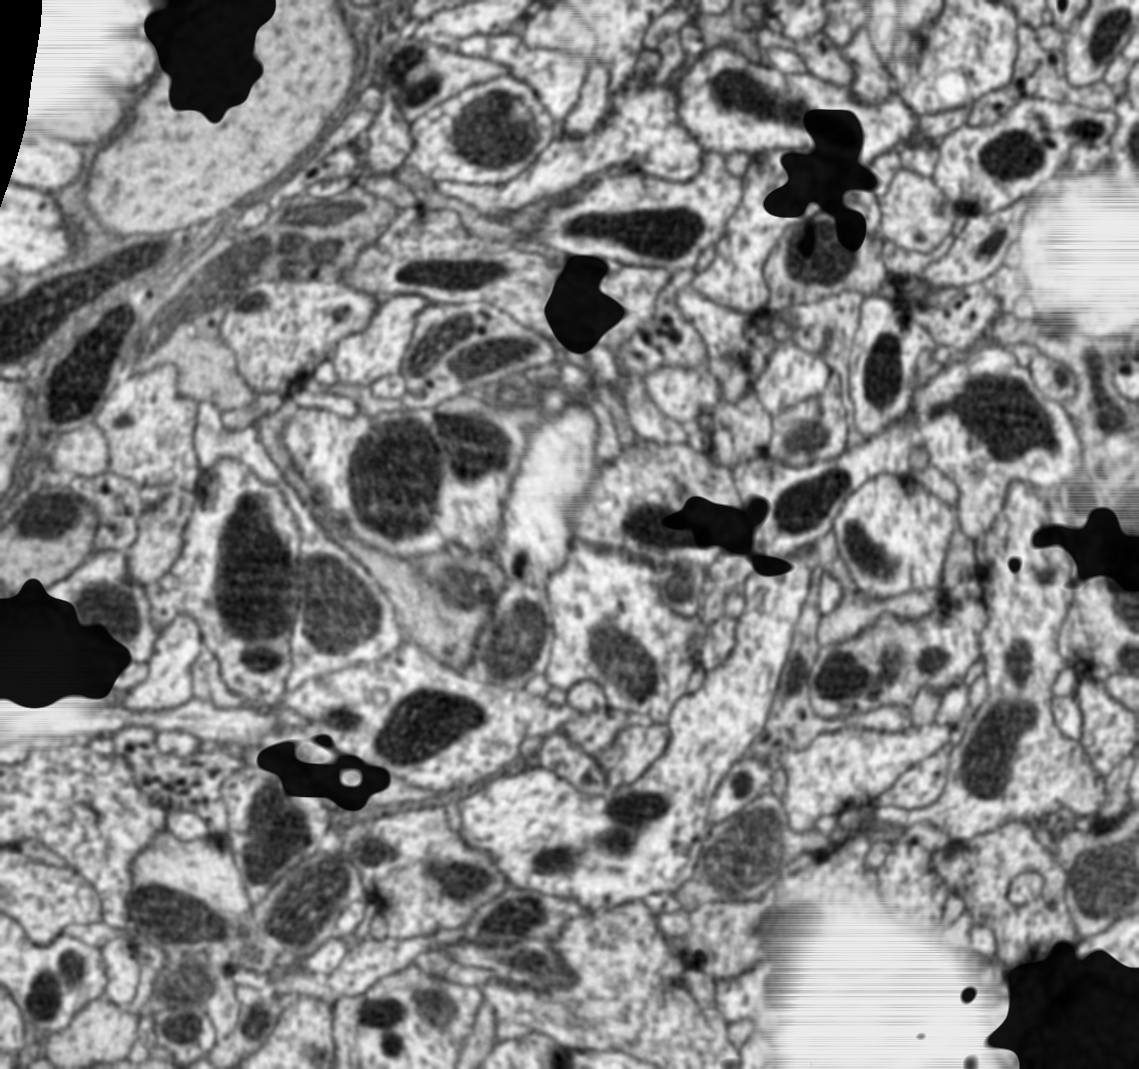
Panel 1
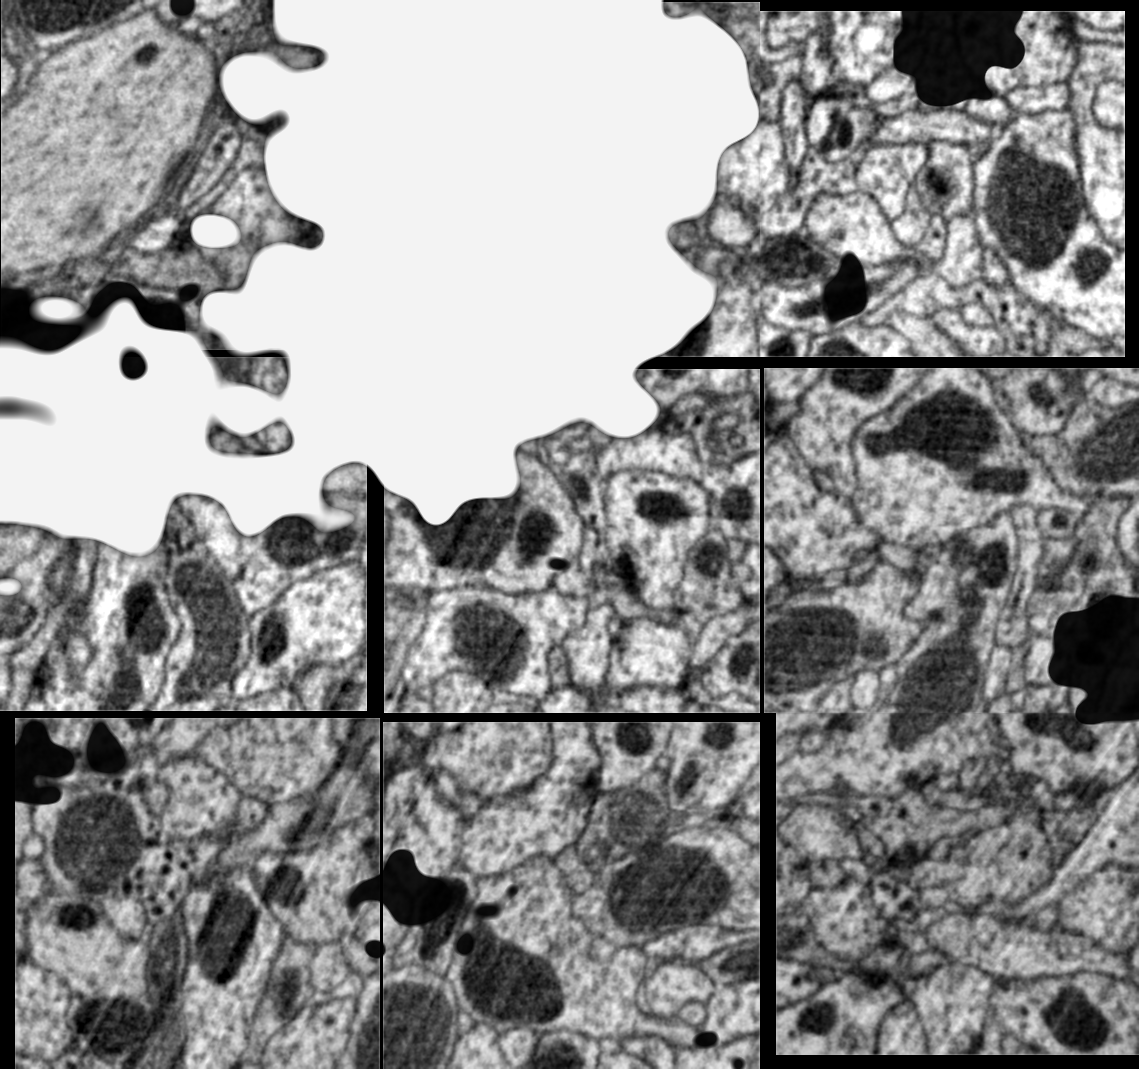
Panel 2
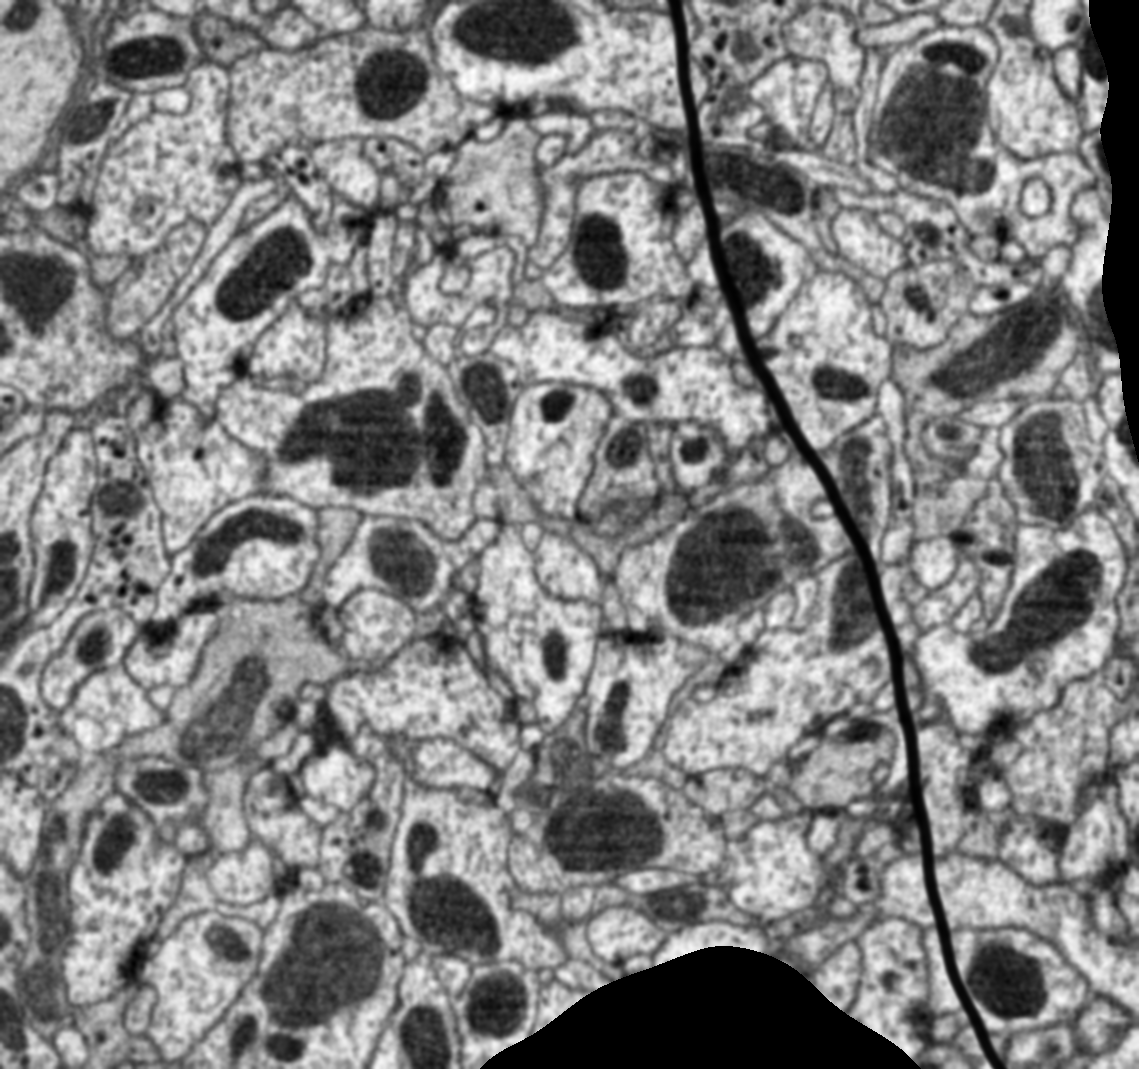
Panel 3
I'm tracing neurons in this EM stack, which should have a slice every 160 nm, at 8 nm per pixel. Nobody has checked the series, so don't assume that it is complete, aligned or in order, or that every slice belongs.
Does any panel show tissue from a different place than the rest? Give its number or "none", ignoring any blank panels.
none

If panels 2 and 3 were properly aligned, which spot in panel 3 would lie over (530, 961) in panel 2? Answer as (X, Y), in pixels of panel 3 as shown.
(473, 899)

